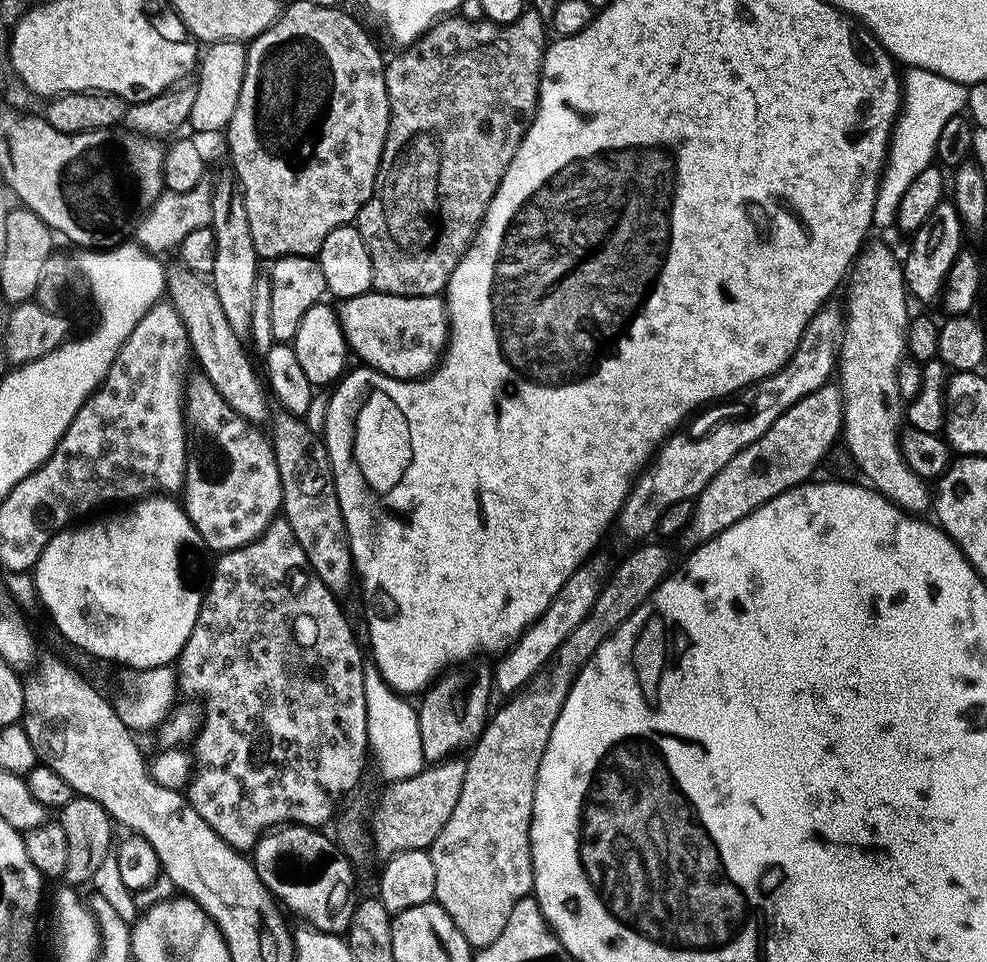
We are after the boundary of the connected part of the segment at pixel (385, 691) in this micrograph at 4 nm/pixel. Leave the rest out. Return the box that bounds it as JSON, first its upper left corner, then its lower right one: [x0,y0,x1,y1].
[364,666,426,781]

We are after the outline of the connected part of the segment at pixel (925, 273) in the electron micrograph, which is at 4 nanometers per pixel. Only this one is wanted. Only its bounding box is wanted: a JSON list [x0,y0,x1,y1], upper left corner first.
[902,200,964,304]

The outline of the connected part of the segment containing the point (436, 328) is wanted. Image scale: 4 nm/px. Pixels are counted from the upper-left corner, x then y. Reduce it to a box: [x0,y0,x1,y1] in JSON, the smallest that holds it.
[338,290,448,380]

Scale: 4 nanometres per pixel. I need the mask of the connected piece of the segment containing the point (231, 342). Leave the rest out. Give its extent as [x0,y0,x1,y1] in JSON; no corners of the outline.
[166,266,270,426]

